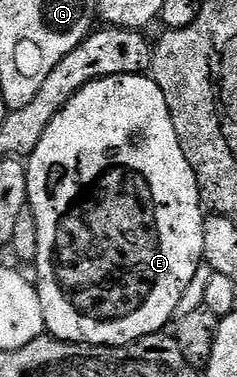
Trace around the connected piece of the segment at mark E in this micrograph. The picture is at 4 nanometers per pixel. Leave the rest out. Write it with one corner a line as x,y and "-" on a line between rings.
117,74
90,82
84,88
80,88
80,92
76,92
76,96
72,96
72,100
68,100
68,104
64,104
61,112
48,124
44,136
40,136
40,144
36,144
34,151
28,155
26,175
26,201
29,213
35,218
38,237
36,287
40,308
43,309
45,333
59,342
75,342
89,346
126,346
129,342
165,331
178,314
178,305
188,284
192,284
192,276
196,276
198,267
203,265
206,218
204,213
202,214
202,193
194,170
184,156
184,148
176,136
176,128
168,112
168,100
164,100
164,92
160,92
153,77
146,74

